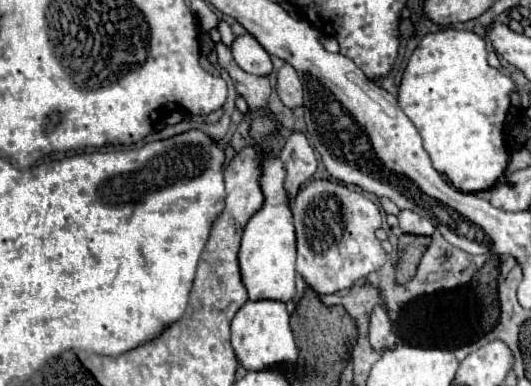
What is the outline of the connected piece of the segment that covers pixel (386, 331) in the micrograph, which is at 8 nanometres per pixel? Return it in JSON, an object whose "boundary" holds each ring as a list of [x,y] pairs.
{"boundary":[[[375,305],[373,313],[371,313],[371,323],[369,323],[369,341],[371,347],[379,353],[383,351],[391,351],[397,345],[397,337],[391,325],[391,319],[387,317],[385,309]]]}

